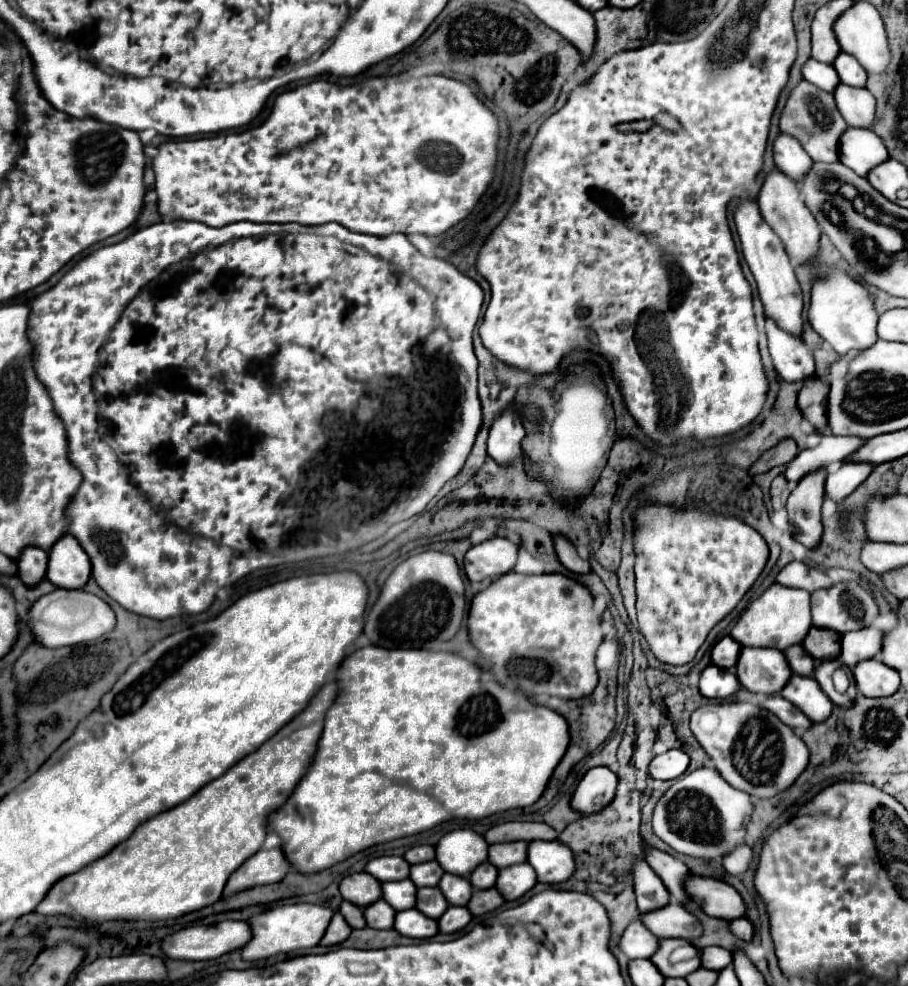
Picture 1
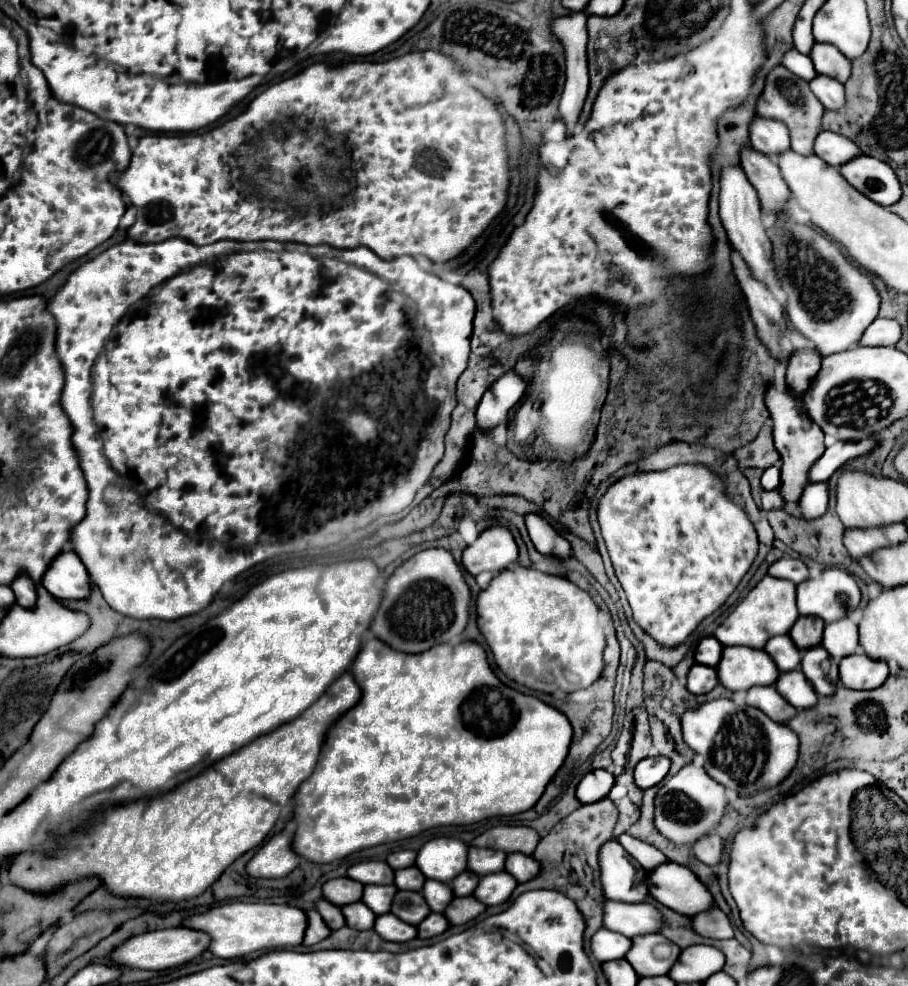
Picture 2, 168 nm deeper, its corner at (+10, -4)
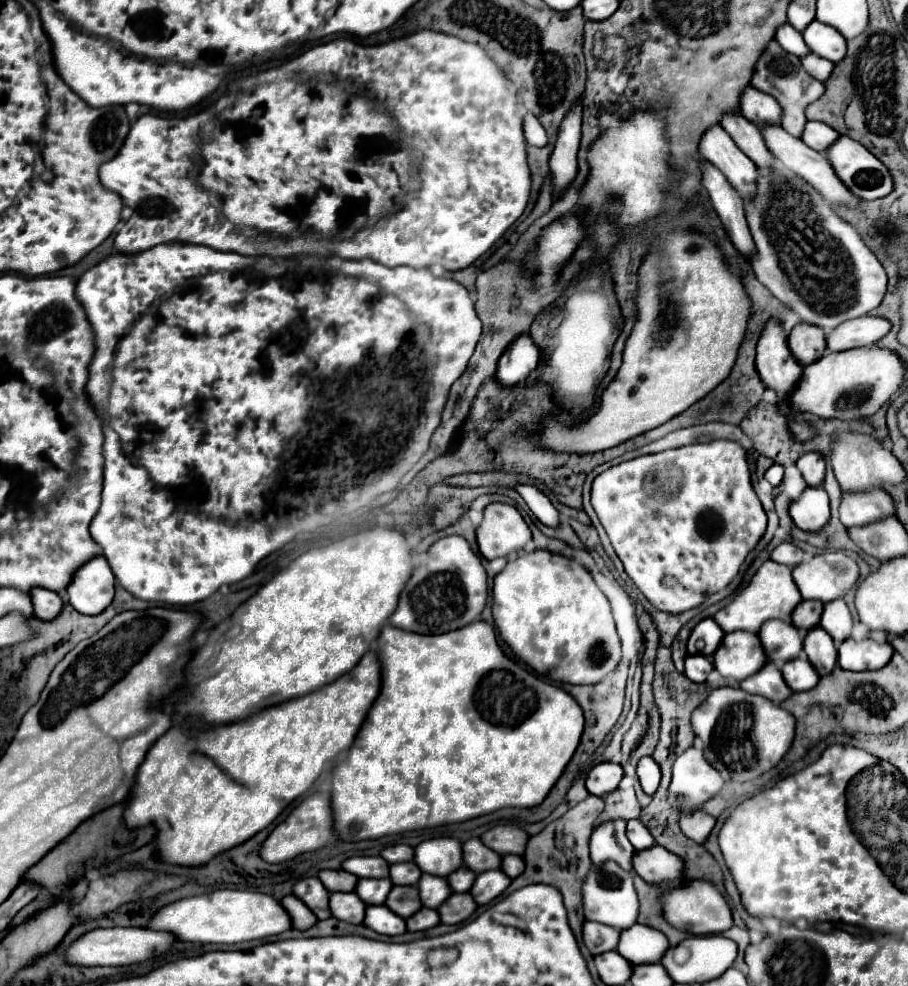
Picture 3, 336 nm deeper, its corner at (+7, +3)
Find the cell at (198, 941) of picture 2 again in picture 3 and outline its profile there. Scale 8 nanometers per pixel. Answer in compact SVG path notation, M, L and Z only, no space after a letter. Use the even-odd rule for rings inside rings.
M113 927L113 929L93 929L75 939L63 959L69 965L97 967L97 965L131 965L149 959L151 955L165 953L175 943L175 937L161 931L151 931L143 927Z

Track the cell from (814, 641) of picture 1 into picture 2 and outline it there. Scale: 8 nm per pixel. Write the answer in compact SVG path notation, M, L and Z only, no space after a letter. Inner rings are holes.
M800 616L794 628L790 630L790 638L800 650L808 650L814 646L820 646L824 632L824 622L814 616Z

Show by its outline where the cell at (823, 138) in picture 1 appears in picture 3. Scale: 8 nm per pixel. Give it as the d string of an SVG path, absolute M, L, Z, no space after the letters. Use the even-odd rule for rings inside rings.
M775 39L765 47L765 53L761 53L761 61L757 61L757 69L753 71L751 85L777 99L777 103L783 109L781 127L787 133L793 131L791 133L793 137L801 137L803 125L807 123L805 105L817 101L825 93L825 85L821 81L817 81L815 77L809 77L809 73L805 73L803 65L801 65L799 57L793 57L791 53L785 53L785 49L781 49L781 45L777 45Z

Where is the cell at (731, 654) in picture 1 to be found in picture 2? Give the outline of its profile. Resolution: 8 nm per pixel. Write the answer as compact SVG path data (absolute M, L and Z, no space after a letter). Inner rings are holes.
M704 638L696 648L696 662L704 666L718 666L718 660L722 656L722 644L716 638Z

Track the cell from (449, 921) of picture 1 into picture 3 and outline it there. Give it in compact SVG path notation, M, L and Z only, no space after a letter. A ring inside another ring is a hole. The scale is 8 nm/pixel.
M423 907L413 917L407 917L405 923L407 923L407 931L425 931L425 929L435 927L439 923L439 917L433 909Z

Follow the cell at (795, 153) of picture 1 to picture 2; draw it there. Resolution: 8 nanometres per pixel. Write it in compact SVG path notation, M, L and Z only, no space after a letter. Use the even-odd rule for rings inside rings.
M756 116L750 124L750 144L754 150L774 158L790 150L790 136L786 124Z

